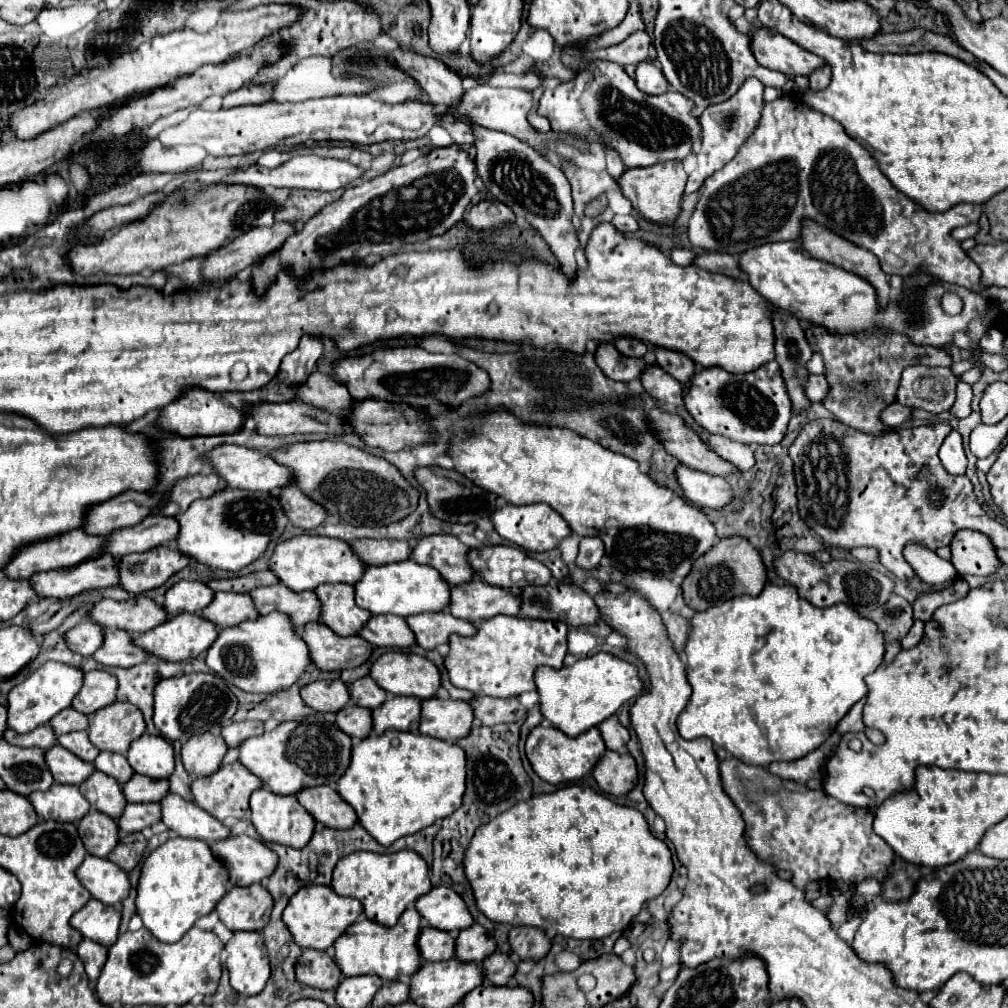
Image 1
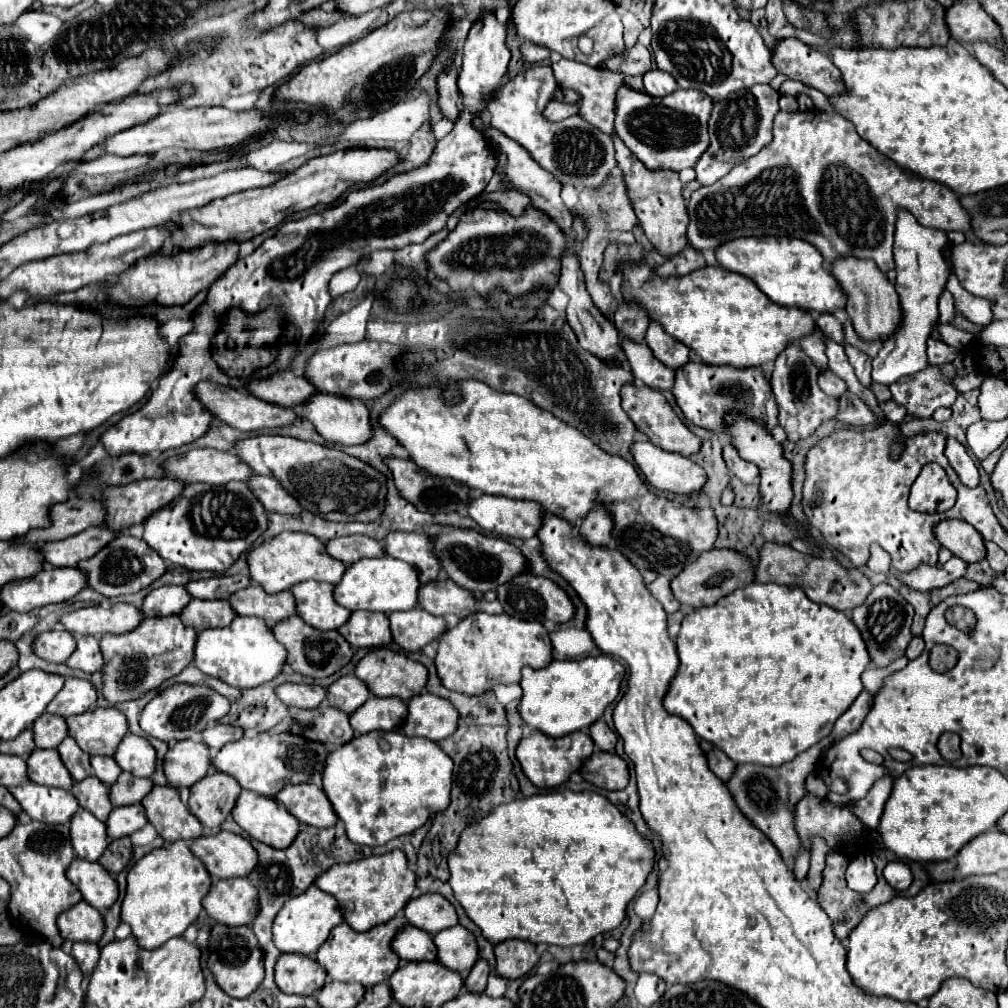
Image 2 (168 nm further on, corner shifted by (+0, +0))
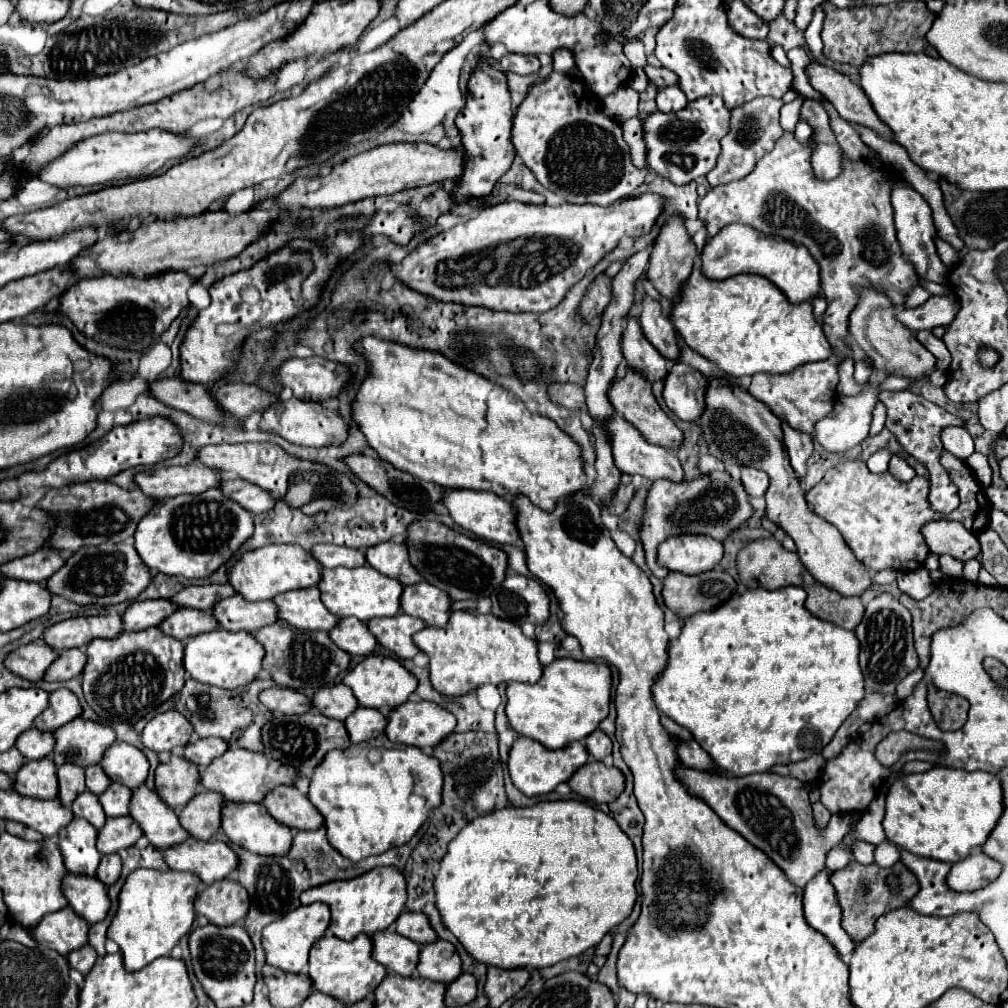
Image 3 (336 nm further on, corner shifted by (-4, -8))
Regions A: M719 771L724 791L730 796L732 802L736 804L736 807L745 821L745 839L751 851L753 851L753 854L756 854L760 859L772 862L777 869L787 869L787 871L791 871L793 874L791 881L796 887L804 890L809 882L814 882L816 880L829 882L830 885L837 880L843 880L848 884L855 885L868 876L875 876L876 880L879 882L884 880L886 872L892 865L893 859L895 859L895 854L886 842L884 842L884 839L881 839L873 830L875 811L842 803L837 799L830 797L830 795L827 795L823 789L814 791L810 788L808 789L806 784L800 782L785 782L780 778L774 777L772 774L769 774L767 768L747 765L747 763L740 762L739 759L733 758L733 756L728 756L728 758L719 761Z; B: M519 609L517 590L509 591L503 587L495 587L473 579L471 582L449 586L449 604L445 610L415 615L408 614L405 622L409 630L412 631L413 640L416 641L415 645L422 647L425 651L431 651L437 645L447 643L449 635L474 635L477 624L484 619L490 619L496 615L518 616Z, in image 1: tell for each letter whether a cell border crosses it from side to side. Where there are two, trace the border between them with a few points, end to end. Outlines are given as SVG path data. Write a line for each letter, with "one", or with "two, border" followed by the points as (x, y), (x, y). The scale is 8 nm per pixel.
A: one
B: two, border (446, 608), (453, 616), (469, 621), (475, 626)

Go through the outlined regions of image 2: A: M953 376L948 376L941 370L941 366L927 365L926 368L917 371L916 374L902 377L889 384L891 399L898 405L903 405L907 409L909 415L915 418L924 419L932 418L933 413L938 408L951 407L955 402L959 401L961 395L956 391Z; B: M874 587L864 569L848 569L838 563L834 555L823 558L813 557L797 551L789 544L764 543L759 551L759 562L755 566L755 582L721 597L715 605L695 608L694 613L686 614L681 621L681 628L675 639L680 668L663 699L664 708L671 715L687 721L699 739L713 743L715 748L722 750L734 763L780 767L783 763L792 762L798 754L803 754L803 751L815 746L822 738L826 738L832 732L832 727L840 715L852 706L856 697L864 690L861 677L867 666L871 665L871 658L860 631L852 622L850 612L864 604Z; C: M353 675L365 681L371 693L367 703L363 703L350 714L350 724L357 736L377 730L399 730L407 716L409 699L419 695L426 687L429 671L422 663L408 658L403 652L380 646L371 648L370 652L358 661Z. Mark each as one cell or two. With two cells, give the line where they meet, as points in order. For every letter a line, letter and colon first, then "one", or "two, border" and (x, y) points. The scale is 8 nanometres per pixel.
A: one
B: two, border (755, 582), (775, 582), (786, 586), (797, 586), (811, 601), (827, 604), (849, 614)
C: two, border (371, 695), (374, 694), (381, 697), (395, 696), (407, 702)

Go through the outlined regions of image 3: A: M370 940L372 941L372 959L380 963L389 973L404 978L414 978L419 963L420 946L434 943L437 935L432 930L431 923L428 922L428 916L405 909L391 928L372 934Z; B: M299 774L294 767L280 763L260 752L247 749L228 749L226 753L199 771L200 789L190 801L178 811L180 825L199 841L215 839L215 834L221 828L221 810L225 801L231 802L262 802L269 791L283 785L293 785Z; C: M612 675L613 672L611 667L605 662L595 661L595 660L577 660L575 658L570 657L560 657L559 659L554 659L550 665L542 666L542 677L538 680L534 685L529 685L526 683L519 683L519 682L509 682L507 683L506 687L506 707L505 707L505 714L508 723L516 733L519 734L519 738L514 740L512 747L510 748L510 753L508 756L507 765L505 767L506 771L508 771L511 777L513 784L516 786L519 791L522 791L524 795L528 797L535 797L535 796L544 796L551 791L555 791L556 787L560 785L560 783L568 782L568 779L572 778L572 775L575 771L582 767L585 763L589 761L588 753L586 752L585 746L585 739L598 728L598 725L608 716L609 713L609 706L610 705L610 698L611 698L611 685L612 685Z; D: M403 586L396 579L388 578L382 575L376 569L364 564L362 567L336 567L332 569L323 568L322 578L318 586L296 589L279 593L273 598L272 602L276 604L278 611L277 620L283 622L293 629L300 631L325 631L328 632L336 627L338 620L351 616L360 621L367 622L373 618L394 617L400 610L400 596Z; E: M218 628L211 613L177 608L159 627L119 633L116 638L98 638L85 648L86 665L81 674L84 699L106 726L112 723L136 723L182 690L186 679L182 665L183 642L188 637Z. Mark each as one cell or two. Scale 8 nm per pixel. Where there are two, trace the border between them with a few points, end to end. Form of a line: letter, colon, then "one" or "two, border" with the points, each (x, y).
A: two, border (392, 927), (394, 931), (413, 940), (419, 946)
B: two, border (200, 788), (217, 792), (223, 801)
C: two, border (519, 736), (534, 738), (552, 749), (560, 748), (574, 740), (581, 739), (583, 741)
D: two, border (317, 586), (321, 602), (338, 619)
E: two, border (159, 627), (165, 634), (174, 636), (182, 642)

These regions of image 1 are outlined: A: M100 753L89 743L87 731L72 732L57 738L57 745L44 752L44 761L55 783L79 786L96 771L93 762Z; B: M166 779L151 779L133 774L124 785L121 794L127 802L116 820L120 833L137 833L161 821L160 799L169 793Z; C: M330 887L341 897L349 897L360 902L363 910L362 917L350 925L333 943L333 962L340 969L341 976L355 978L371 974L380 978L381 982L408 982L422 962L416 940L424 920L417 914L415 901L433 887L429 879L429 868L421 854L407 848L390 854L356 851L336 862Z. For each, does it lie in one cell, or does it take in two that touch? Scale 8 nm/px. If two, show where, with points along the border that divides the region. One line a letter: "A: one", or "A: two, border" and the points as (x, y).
A: two, border (57, 744), (72, 752), (82, 761), (92, 763)
B: two, border (158, 802), (129, 802), (127, 804)
C: two, border (414, 904), (409, 904), (392, 926), (383, 926), (364, 916), (362, 917)

